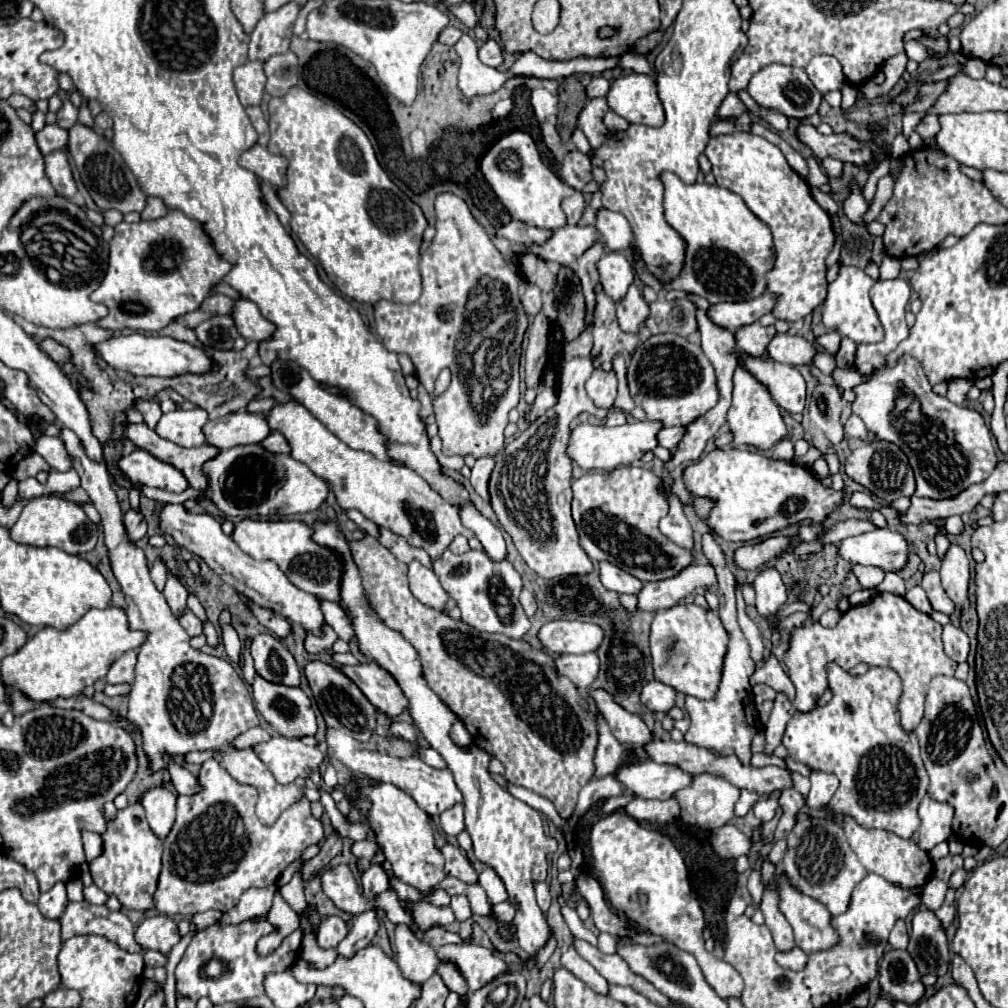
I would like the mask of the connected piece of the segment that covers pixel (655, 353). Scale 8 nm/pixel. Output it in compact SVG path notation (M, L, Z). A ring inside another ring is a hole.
M674 333L652 335L640 343L630 357L626 377L634 403L644 409L648 421L660 421L664 427L688 425L718 403L714 367L702 347Z

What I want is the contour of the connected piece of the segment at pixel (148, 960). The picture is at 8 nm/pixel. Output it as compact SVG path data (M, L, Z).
M144 951L144 963L146 967L162 967L166 965L166 957L160 951Z

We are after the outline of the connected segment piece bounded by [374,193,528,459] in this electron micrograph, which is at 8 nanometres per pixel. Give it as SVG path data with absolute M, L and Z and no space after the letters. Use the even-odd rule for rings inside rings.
M440 193L436 197L436 235L432 245L420 257L422 273L422 297L412 305L380 301L374 307L376 333L388 351L410 355L418 381L426 391L434 391L438 373L448 367L452 371L450 387L434 399L434 415L438 435L442 439L444 455L496 455L504 447L504 427L508 425L508 411L518 405L520 399L520 345L528 327L526 313L518 299L520 277L512 271L502 253L492 245L488 233L472 217L464 199L454 193Z

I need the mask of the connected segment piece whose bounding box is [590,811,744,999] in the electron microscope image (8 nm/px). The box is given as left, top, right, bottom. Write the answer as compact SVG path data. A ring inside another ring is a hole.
M614 811L592 827L590 847L594 869L598 873L600 885L606 889L606 899L610 899L610 905L616 911L622 911L640 929L648 929L650 933L660 935L676 947L692 953L702 967L704 979L718 997L740 999L744 989L742 977L736 973L736 969L732 969L732 965L716 959L704 949L704 913L690 889L686 863L674 843L659 831L648 831L640 827L639 822L624 811ZM640 893L644 895L644 903L630 901L630 895Z

